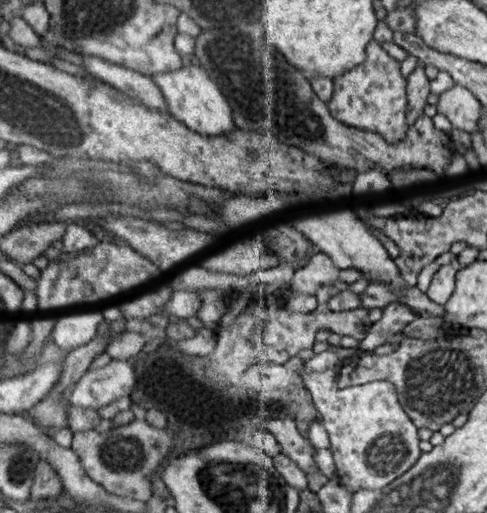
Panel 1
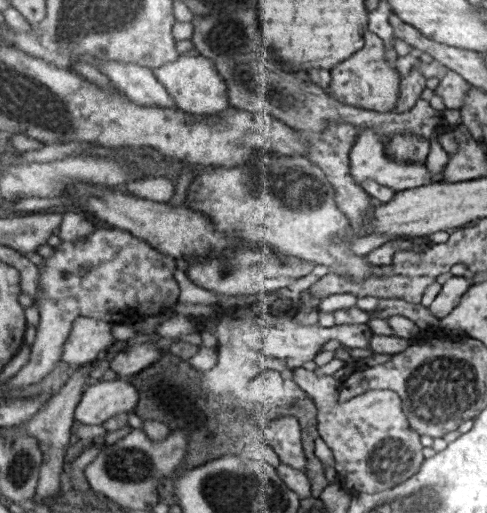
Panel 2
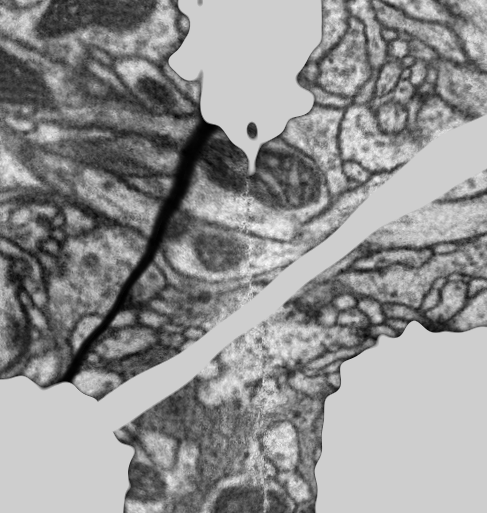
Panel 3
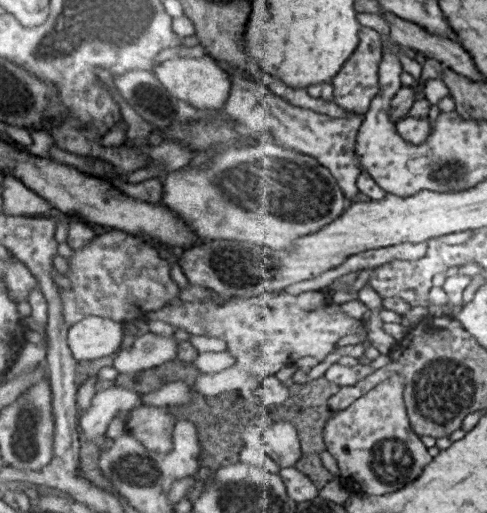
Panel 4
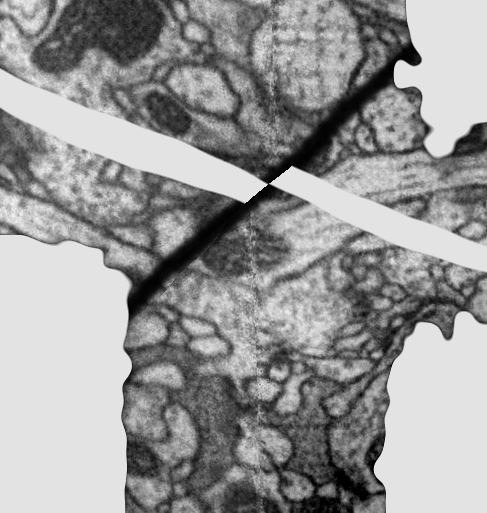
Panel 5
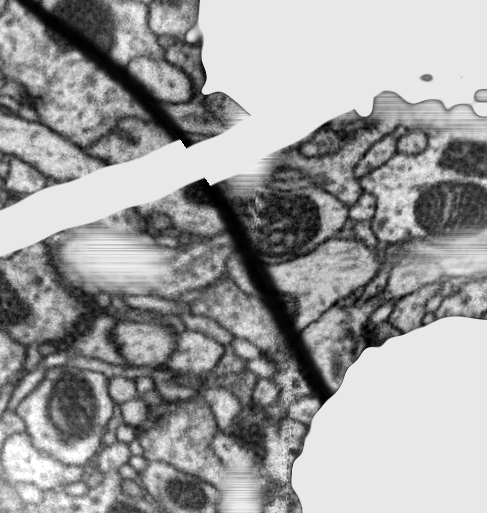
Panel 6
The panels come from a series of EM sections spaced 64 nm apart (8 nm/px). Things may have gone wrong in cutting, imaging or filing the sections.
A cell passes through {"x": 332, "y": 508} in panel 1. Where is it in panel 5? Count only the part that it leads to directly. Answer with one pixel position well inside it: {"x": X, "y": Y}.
{"x": 328, "y": 490}

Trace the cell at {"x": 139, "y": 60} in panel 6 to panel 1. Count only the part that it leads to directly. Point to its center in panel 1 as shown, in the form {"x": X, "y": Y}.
{"x": 193, "y": 99}

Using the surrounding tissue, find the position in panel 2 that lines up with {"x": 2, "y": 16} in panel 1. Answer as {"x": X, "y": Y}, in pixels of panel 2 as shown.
{"x": 1, "y": 10}

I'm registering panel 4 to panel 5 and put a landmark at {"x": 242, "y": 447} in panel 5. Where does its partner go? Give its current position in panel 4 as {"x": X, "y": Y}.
{"x": 248, "y": 454}

